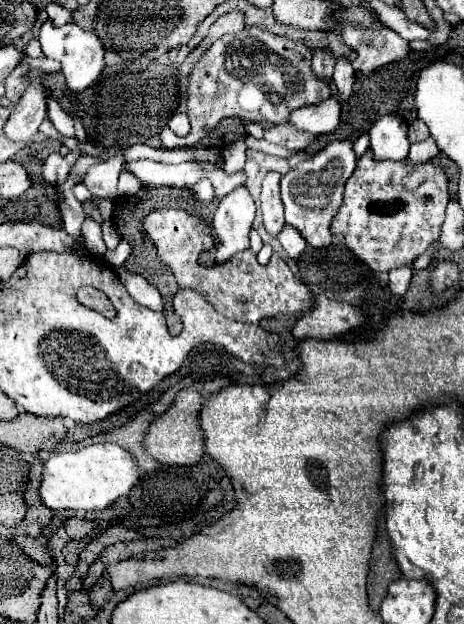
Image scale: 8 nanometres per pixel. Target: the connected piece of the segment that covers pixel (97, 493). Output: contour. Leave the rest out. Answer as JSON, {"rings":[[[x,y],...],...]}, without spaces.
{"rings":[[[94,443],[88,447],[82,447],[78,451],[62,451],[62,453],[52,453],[50,459],[44,461],[44,483],[40,483],[40,499],[48,509],[68,509],[68,511],[100,511],[108,507],[112,501],[118,497],[126,495],[140,479],[140,471],[128,451],[124,451],[120,445],[114,443]]]}

